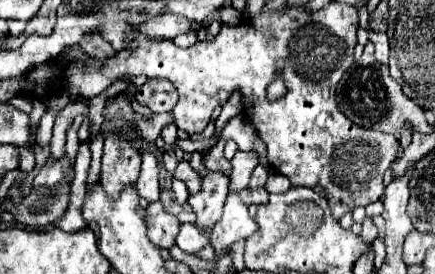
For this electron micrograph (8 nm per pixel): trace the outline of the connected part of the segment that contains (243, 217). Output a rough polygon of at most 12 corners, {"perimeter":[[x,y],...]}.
{"perimeter":[[231,191],[211,231],[215,257],[251,237],[257,225]]}

